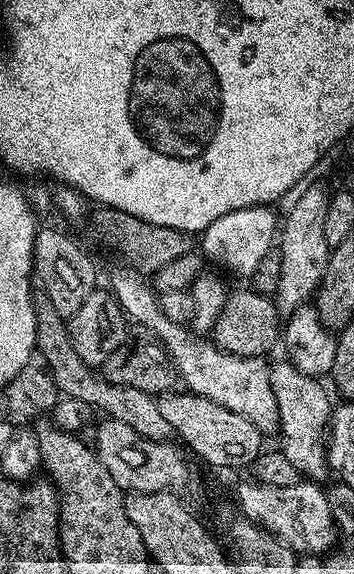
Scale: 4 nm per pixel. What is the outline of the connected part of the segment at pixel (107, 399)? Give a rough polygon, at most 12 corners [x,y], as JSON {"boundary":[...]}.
{"boundary":[[33,293],[36,349],[63,397],[138,436],[173,437],[153,395],[116,386],[78,356],[68,323]]}

